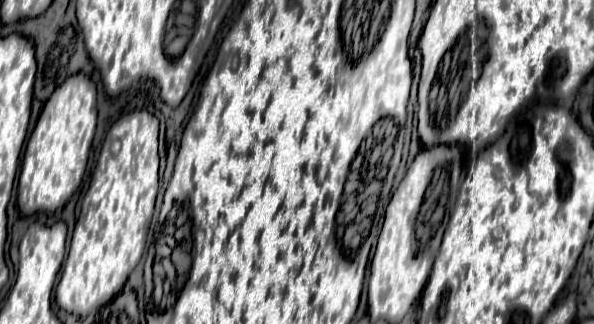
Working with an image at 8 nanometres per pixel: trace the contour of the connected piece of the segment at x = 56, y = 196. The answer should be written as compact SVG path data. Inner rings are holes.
M76 73L68 77L46 101L40 119L36 123L36 129L26 145L26 153L22 159L22 171L20 171L20 185L18 185L18 207L22 215L34 215L38 211L42 213L54 213L62 209L70 197L76 193L76 189L82 183L86 165L88 165L88 151L94 139L96 131L96 119L98 119L98 109L96 109L96 85L90 77L84 73Z

